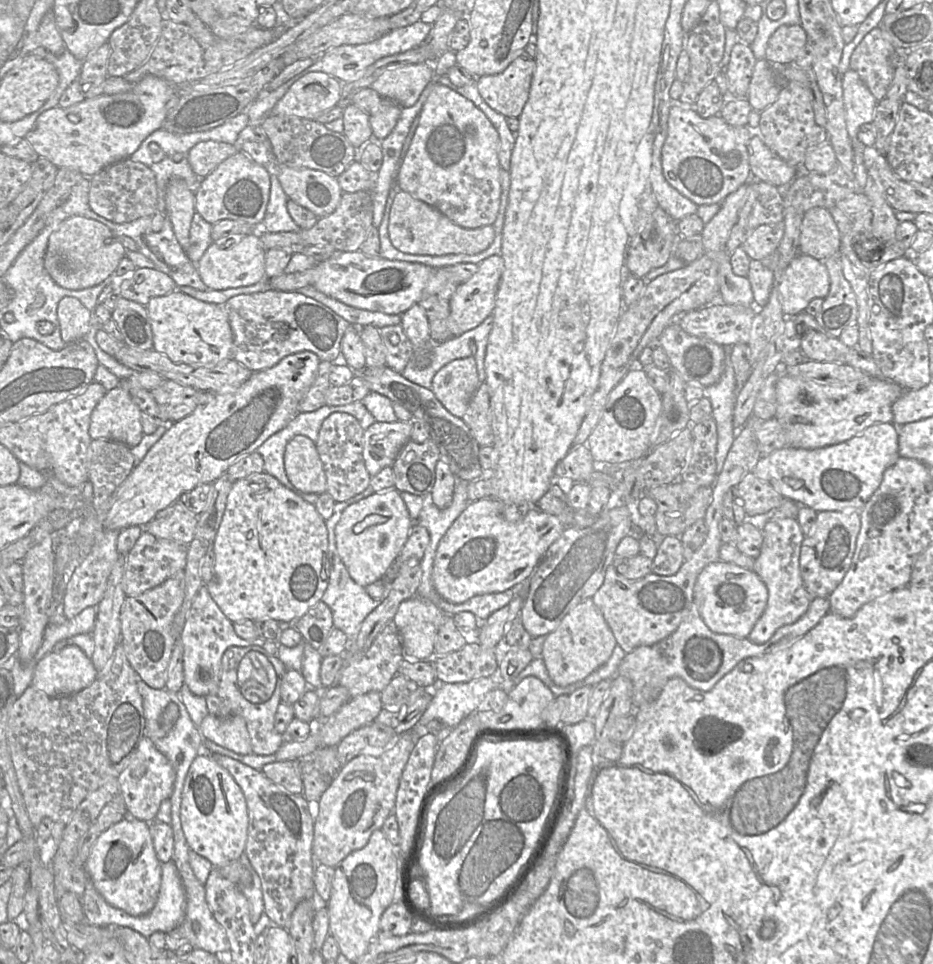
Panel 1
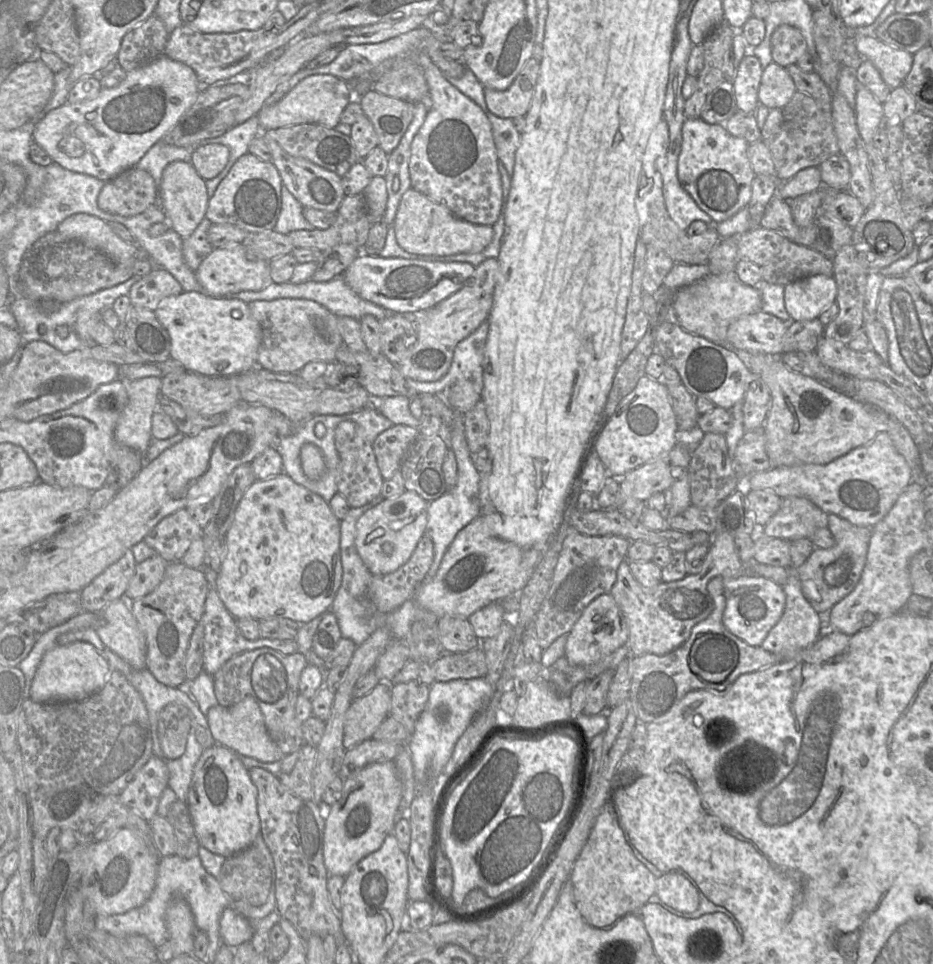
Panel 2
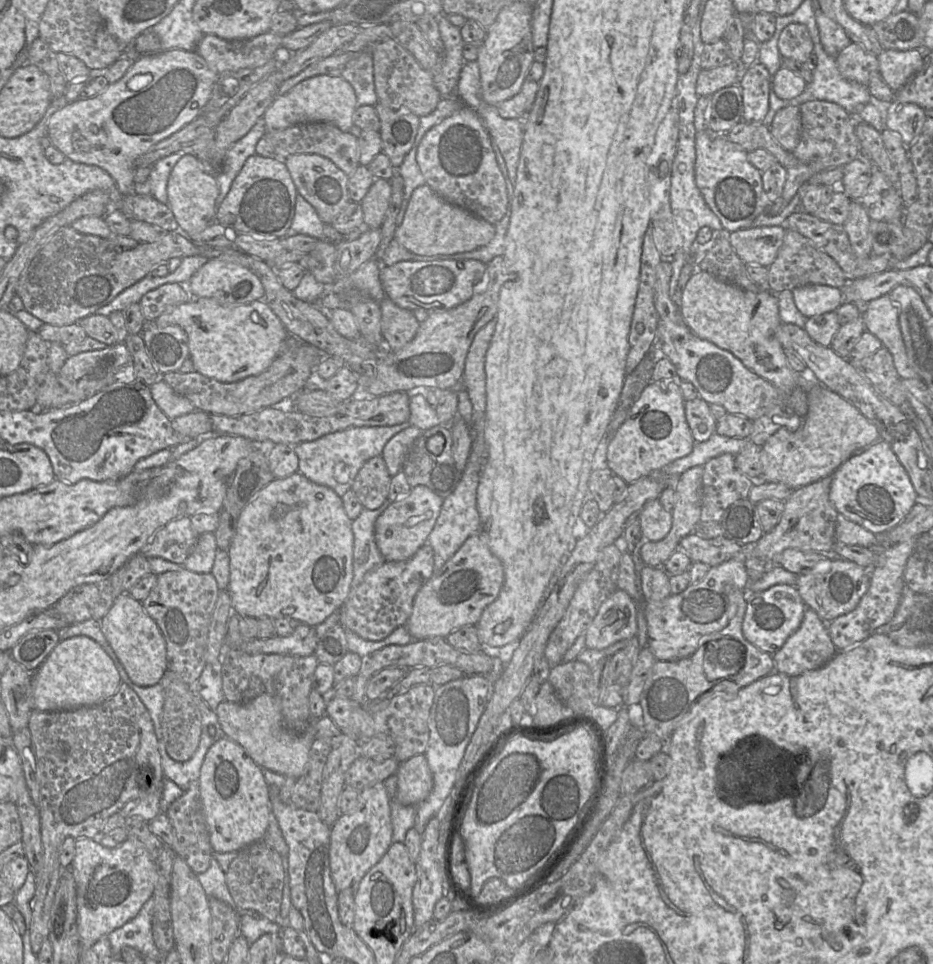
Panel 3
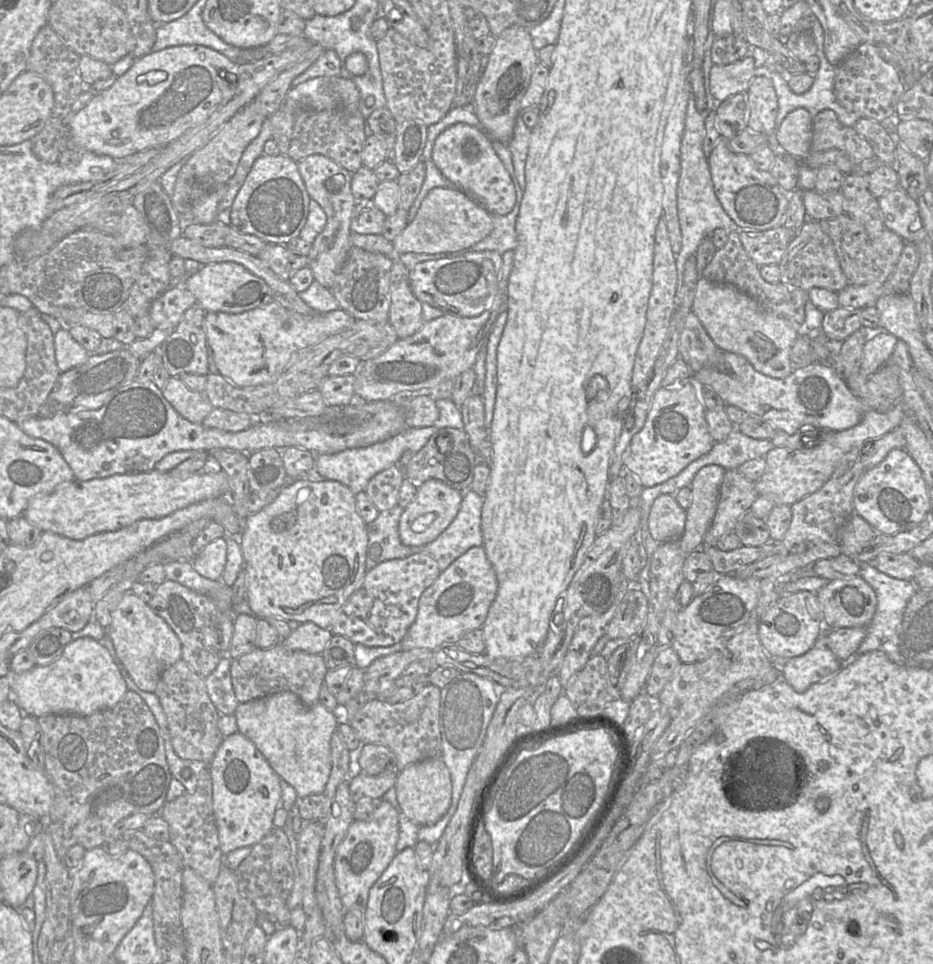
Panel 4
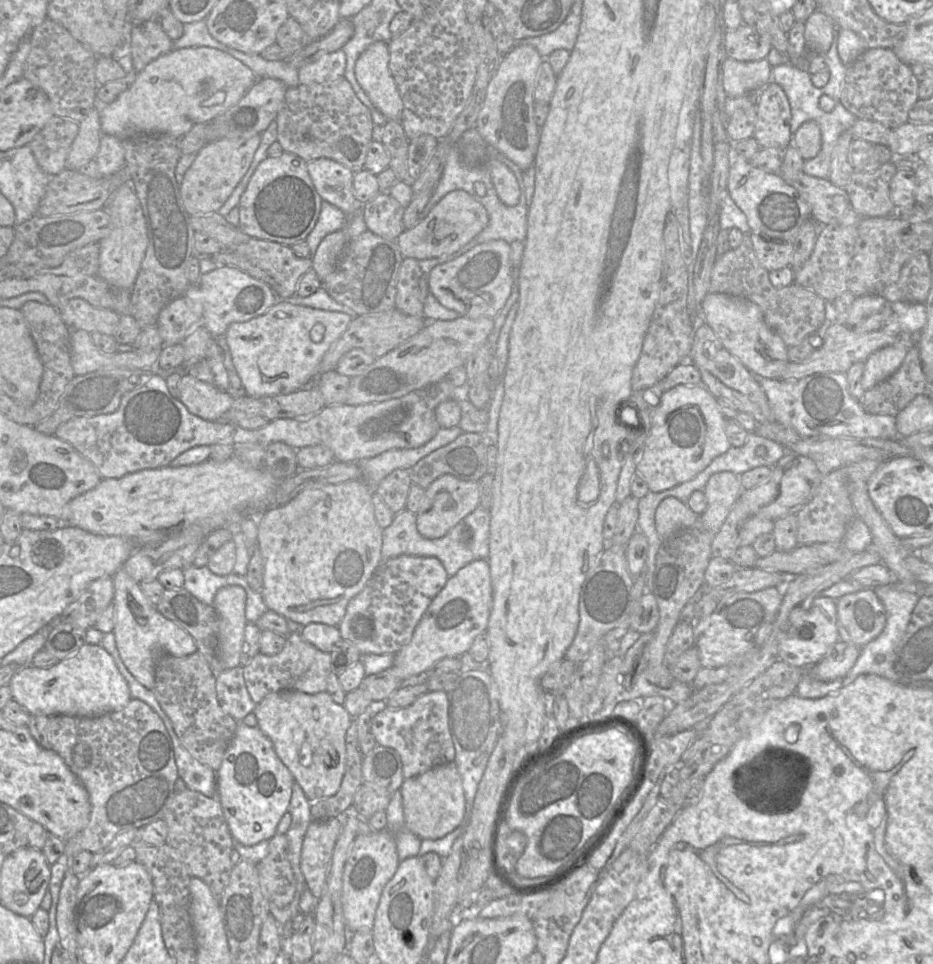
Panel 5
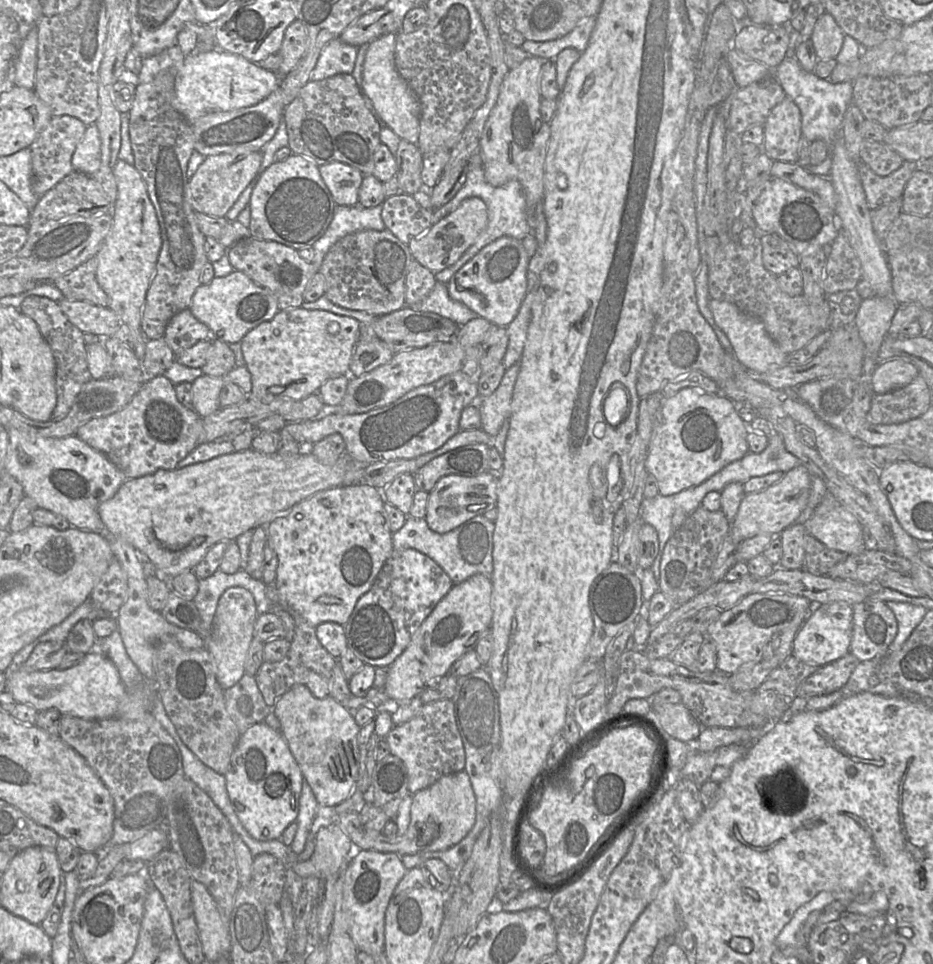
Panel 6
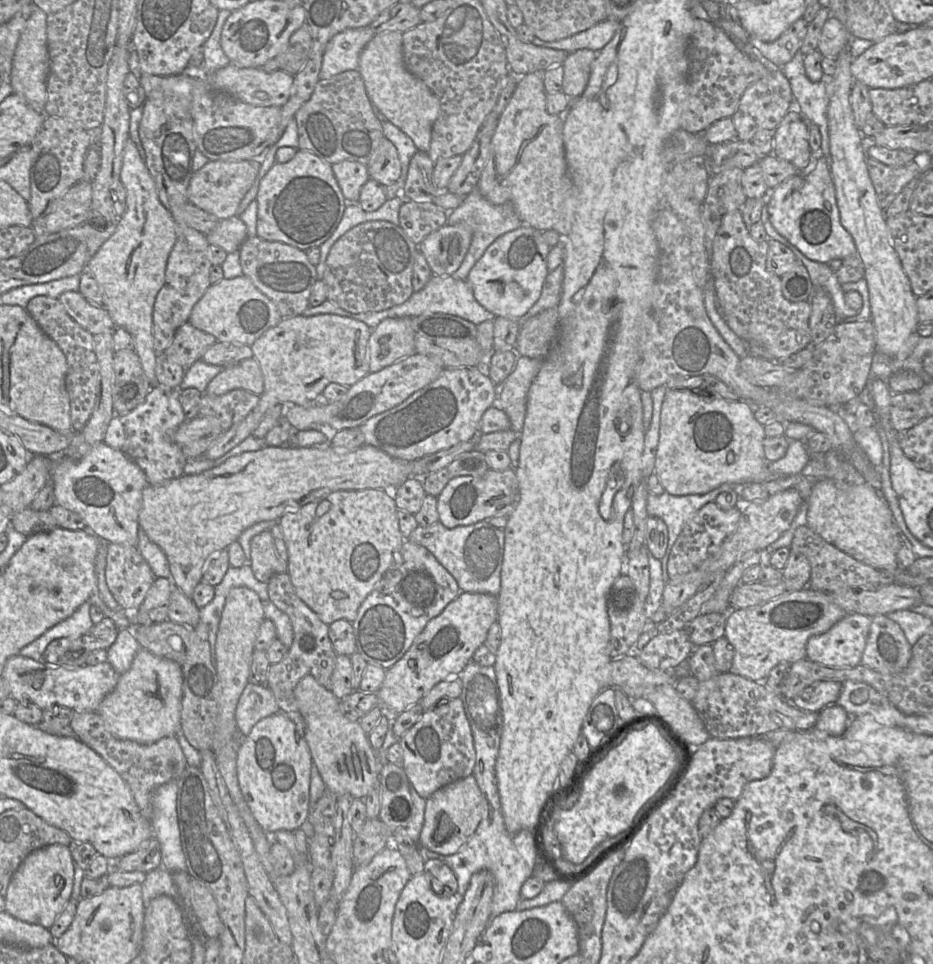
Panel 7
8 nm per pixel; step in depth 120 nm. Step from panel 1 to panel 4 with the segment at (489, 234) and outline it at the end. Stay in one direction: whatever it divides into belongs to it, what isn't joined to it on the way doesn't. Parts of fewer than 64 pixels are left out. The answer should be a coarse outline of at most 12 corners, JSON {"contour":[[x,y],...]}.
{"contour":[[436,187],[392,240],[395,255],[465,250],[493,229],[458,188]]}

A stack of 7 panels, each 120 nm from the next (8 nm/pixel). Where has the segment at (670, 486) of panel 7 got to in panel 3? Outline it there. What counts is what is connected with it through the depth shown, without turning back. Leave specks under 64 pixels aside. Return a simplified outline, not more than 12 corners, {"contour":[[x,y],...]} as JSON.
{"contour":[[651,382],[607,448],[631,484],[692,452],[681,389]]}

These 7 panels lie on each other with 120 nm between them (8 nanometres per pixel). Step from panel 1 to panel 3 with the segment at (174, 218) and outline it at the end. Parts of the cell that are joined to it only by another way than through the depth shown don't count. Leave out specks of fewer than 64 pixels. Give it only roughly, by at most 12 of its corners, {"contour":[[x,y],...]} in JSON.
{"contour":[[185,154],[167,183],[179,229],[198,234],[215,221],[215,174]]}

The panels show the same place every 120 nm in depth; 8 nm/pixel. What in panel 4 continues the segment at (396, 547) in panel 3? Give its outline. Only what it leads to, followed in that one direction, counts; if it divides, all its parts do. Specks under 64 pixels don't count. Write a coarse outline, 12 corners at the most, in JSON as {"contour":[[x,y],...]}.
{"contour":[[430,479],[403,508],[406,546],[434,541],[456,517],[463,492]]}

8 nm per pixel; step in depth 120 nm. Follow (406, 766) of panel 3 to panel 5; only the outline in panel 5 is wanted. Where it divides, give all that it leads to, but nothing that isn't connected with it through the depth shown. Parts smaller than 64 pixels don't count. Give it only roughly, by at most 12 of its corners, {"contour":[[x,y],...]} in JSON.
{"contour":[[454,763],[404,779],[405,827],[421,840],[463,822]]}

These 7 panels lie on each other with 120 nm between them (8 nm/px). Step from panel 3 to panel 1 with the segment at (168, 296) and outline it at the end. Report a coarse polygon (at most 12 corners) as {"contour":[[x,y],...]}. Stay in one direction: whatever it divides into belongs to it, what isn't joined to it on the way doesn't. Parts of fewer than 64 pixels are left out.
{"contour":[[155,268],[109,278],[114,294],[144,306],[177,290]]}

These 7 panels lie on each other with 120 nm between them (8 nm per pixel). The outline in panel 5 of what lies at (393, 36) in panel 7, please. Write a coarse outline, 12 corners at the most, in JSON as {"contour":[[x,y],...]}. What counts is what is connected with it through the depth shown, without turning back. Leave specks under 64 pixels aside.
{"contour":[[388,42],[362,52],[355,76],[387,120],[403,102],[389,69]]}

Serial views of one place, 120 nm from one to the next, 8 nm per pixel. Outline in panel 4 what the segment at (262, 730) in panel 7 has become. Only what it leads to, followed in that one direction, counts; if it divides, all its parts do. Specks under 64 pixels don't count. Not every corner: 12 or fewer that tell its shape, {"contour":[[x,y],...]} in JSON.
{"contour":[[238,731],[208,769],[222,853],[274,827],[281,778]]}

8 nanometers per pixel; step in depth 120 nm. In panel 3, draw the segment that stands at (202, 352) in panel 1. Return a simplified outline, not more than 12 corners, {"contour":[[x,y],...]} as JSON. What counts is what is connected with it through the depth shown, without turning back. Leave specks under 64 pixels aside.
{"contour":[[192,298],[157,326],[188,336],[194,370],[258,375],[290,336],[263,301]]}

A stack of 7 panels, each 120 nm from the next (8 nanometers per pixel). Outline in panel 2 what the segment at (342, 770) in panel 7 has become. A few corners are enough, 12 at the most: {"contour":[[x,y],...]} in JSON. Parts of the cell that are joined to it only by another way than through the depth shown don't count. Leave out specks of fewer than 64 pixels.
{"contour":[[254,699],[206,716],[216,743],[260,762],[285,756]]}

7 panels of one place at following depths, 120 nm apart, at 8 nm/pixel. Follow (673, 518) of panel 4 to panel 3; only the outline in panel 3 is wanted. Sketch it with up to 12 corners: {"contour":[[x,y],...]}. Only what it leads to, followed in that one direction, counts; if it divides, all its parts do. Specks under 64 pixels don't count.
{"contour":[[658,499],[644,505],[639,521],[644,541],[670,532],[672,514]]}

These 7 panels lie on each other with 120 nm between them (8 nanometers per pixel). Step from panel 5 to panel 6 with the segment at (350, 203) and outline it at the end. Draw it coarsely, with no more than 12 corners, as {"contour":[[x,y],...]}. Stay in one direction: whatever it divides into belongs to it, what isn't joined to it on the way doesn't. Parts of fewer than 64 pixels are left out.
{"contour":[[342,163],[319,166],[338,205],[356,205],[364,174]]}

